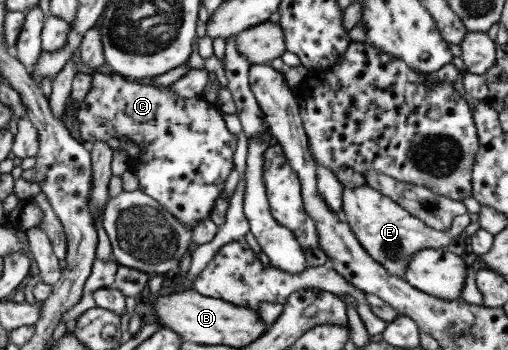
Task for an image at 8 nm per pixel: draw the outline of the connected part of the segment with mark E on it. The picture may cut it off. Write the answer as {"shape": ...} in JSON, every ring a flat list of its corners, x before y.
{"shape":[[366,184,342,189,342,213,345,223,351,228,360,246,395,277,404,277,410,257,421,249,444,249,464,231,469,224,468,213,455,215,447,231,437,231,425,225,420,219,409,215,400,205,382,196,376,189]]}

